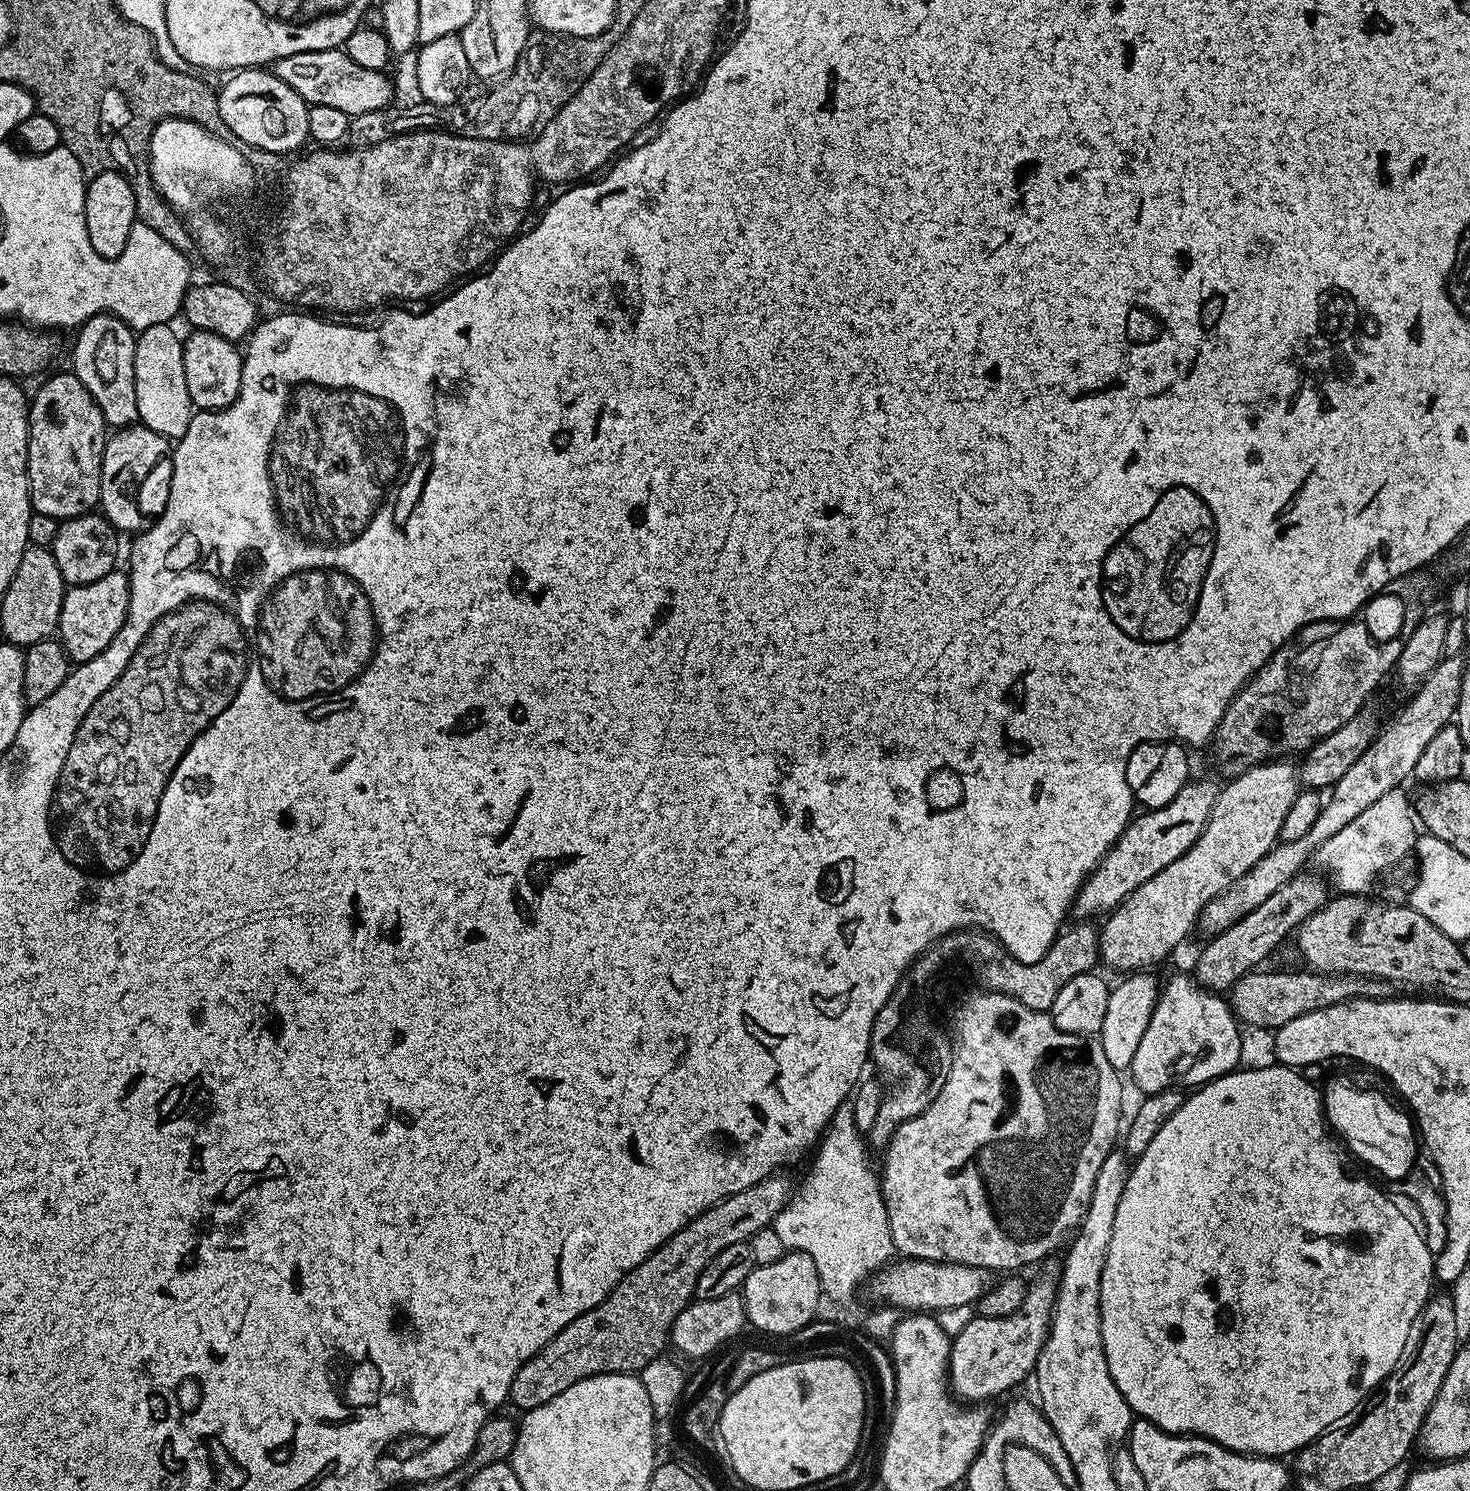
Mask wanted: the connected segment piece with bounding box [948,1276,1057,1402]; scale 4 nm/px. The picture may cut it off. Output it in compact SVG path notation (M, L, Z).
M1040 1276L1026 1287L1026 1298L1014 1314L1002 1318L973 1315L957 1336L951 1337L952 1349L948 1359L948 1382L953 1397L964 1402L988 1402L991 1396L1000 1396L1011 1388L1016 1388L1024 1379L1031 1377L1036 1371L1036 1363L1042 1354L1042 1346L1048 1337L1048 1328L1052 1325L1052 1311L1056 1301L1057 1281L1048 1276Z

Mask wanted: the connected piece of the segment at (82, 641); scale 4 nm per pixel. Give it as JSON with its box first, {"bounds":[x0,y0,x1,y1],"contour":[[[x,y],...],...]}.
{"bounds":[58,570,130,665],"contour":[[[114,570],[98,578],[98,582],[78,584],[65,591],[58,617],[58,639],[68,651],[69,661],[73,665],[84,664],[100,656],[123,626],[130,602],[130,586],[128,572],[120,571]]]}

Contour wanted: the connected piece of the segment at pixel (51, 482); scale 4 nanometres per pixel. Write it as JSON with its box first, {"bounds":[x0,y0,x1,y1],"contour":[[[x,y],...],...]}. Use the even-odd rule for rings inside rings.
{"bounds":[28,371,106,522],"contour":[[[71,371],[60,372],[47,381],[41,383],[40,389],[34,393],[30,400],[28,410],[28,496],[32,500],[32,511],[38,514],[46,514],[50,518],[61,522],[75,516],[87,516],[99,505],[100,502],[100,467],[102,466],[102,454],[104,453],[104,441],[106,439],[106,425],[102,418],[102,410],[98,410],[98,402],[82,386],[82,382]]]}

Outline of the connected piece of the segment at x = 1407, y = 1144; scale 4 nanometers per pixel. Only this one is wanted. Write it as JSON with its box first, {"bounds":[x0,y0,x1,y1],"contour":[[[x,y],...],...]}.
{"bounds":[1324,1076,1418,1182],"contour":[[[1338,1076],[1324,1089],[1325,1117],[1346,1140],[1349,1148],[1370,1167],[1396,1182],[1411,1175],[1416,1160],[1418,1136],[1411,1117],[1398,1110],[1386,1097],[1360,1088],[1348,1076]]]}

